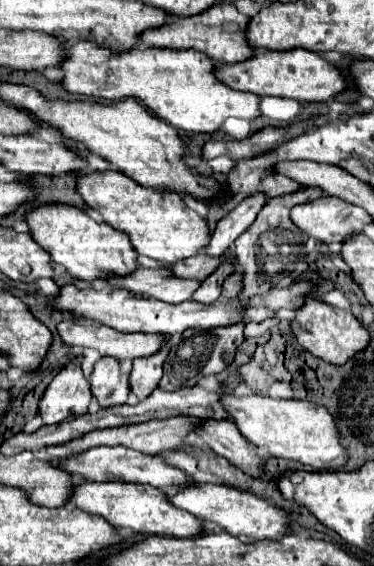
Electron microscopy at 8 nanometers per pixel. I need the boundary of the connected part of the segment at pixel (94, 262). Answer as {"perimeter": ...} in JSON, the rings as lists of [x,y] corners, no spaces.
{"perimeter":[[[44,204],[26,212],[26,222],[30,226],[30,236],[50,252],[52,260],[66,266],[74,278],[82,280],[106,280],[108,274],[130,274],[136,270],[136,252],[128,236],[114,230],[106,222],[96,222],[86,210],[70,204]]]}

